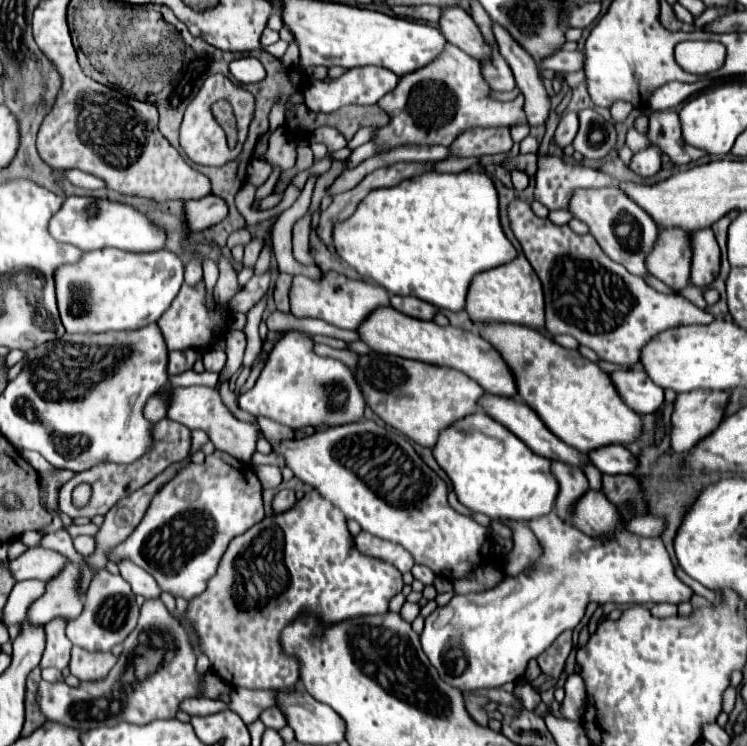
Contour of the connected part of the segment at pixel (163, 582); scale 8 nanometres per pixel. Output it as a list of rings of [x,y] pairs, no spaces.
[[[214,450],[210,456],[206,456],[202,464],[190,462],[188,466],[184,466],[184,472],[178,472],[172,480],[168,480],[168,484],[164,484],[164,488],[160,488],[160,492],[156,492],[156,498],[152,498],[144,520],[136,526],[136,530],[128,536],[124,544],[110,552],[110,560],[118,562],[122,558],[130,558],[134,564],[154,576],[162,592],[168,592],[174,598],[182,596],[184,600],[192,600],[194,596],[204,592],[208,580],[216,574],[218,562],[226,552],[230,540],[244,534],[244,530],[252,528],[262,518],[262,486],[258,478],[254,484],[250,464],[244,464],[226,452]]]

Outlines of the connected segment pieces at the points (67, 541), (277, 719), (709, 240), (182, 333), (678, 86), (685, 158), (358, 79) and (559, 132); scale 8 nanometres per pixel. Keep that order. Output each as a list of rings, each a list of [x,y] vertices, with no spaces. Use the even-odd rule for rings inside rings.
[[[64,530],[46,534],[46,536],[43,536],[40,544],[42,544],[42,548],[52,548],[52,550],[58,550],[58,552],[62,552],[62,554],[68,554],[76,564],[82,562],[82,556],[80,556],[80,554],[74,550],[74,546],[72,546],[70,534],[64,532]]]
[[[272,706],[262,714],[262,722],[272,730],[282,730],[286,726],[286,716],[276,706]]]
[[[710,228],[692,234],[692,276],[690,282],[698,288],[710,286],[720,272],[720,248]]]
[[[182,284],[176,300],[168,308],[168,312],[158,320],[158,326],[166,338],[168,350],[186,350],[186,348],[208,348],[210,344],[216,342],[216,336],[222,332],[224,318],[214,310],[208,312],[204,306],[204,284],[198,284],[196,288]]]
[[[668,82],[664,86],[660,86],[658,90],[654,90],[652,98],[650,98],[650,108],[654,110],[668,110],[668,108],[676,108],[680,106],[686,98],[690,98],[690,94],[696,94],[704,90],[704,84],[696,82],[696,84],[682,84],[682,82]]]
[[[654,112],[650,116],[650,132],[648,132],[650,142],[658,144],[664,154],[670,156],[670,160],[678,166],[688,164],[704,156],[702,150],[686,144],[682,140],[680,132],[680,120],[678,114],[674,112]]]
[[[362,66],[362,68],[352,68],[344,76],[336,80],[312,80],[304,88],[304,102],[308,108],[314,112],[334,112],[346,104],[376,104],[384,94],[392,92],[392,88],[398,84],[398,76],[386,68],[378,66]]]
[[[572,112],[570,114],[564,114],[562,120],[560,120],[560,124],[558,124],[558,128],[556,128],[554,140],[556,140],[556,144],[560,148],[564,148],[564,146],[572,144],[576,132],[578,132],[578,116],[572,114]]]

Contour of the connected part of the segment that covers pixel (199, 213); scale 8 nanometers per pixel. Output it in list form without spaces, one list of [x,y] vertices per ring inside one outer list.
[[[208,194],[200,200],[186,200],[184,202],[184,220],[190,232],[200,232],[224,220],[228,214],[228,206],[222,198]]]

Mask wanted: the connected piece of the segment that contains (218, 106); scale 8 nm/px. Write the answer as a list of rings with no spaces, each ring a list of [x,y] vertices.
[[[218,100],[212,106],[212,112],[214,112],[214,118],[218,120],[218,124],[224,128],[230,148],[234,148],[237,143],[236,118],[234,118],[230,102],[228,100]]]

